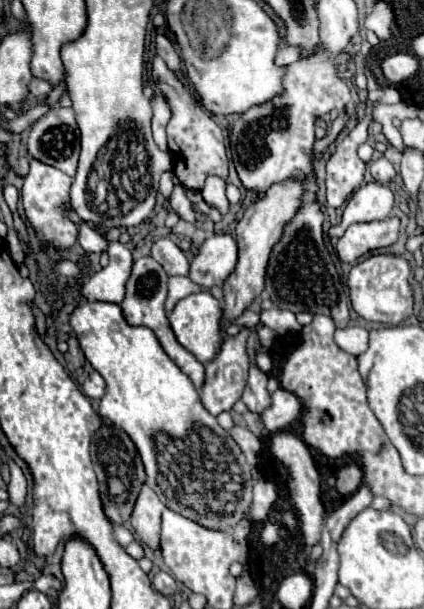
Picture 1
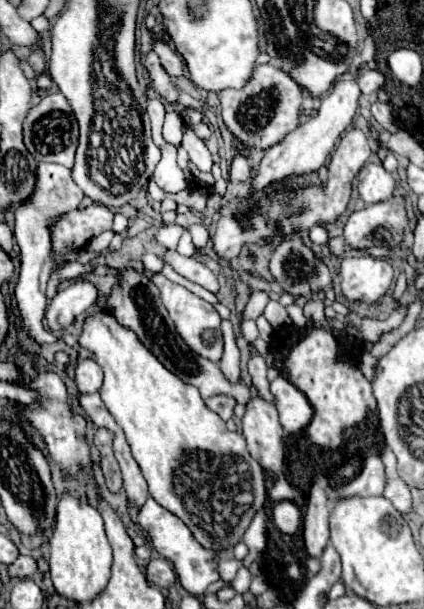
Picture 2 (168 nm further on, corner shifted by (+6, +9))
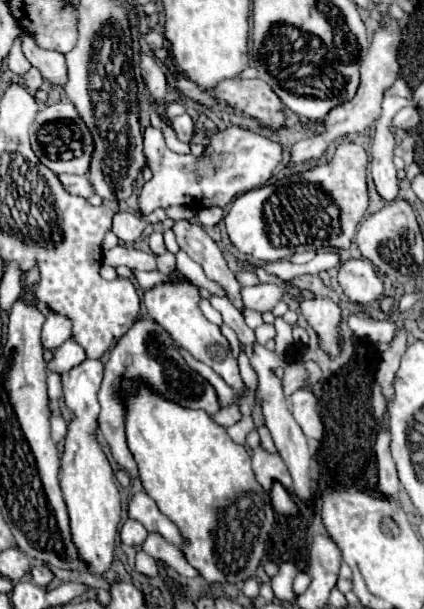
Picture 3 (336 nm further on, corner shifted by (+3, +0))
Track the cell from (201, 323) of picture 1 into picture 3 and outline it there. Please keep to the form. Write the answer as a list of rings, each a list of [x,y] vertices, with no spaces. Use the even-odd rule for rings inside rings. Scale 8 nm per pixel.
[[[158,284],[150,290],[146,290],[144,294],[144,304],[148,308],[148,316],[152,316],[154,320],[162,322],[162,326],[170,332],[170,336],[184,348],[188,350],[196,360],[208,364],[212,370],[216,370],[228,386],[236,388],[236,390],[242,390],[244,382],[240,378],[240,372],[238,372],[238,362],[232,358],[232,352],[230,352],[230,344],[228,340],[220,334],[220,328],[212,322],[208,322],[198,306],[198,288],[192,286],[192,284]]]

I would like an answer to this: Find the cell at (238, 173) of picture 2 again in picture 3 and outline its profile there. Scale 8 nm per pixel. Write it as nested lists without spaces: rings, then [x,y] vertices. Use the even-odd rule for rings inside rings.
[[[152,126],[144,130],[144,150],[146,158],[150,158],[150,170],[154,176],[144,184],[140,192],[142,214],[150,214],[156,208],[168,206],[194,206],[194,210],[208,206],[224,208],[242,192],[264,186],[282,160],[282,148],[278,142],[262,138],[248,130],[240,130],[238,126],[230,126],[224,132],[212,134],[210,146],[198,160],[192,154],[182,156],[172,152],[164,142],[162,132]]]

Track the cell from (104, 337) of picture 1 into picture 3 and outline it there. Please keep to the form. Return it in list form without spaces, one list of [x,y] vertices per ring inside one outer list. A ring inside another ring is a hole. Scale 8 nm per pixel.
[[[120,376],[118,382],[116,382],[116,386],[118,386],[118,390],[122,392],[122,394],[120,394],[120,400],[122,400],[122,404],[124,404],[124,420],[126,420],[128,448],[130,448],[130,452],[134,454],[134,460],[138,462],[138,468],[140,468],[140,480],[142,480],[142,486],[144,486],[146,494],[158,504],[158,508],[162,510],[162,514],[166,514],[166,516],[180,528],[182,536],[188,540],[188,546],[182,548],[186,560],[188,560],[188,562],[190,562],[190,564],[192,564],[192,566],[194,566],[206,580],[210,580],[210,582],[222,582],[222,580],[226,580],[224,574],[218,572],[216,562],[214,562],[214,546],[210,546],[210,526],[214,526],[214,510],[218,510],[218,502],[226,502],[226,498],[230,498],[230,494],[238,494],[238,490],[258,490],[260,484],[258,484],[258,480],[256,480],[256,476],[254,476],[254,472],[252,472],[248,450],[246,450],[242,444],[234,444],[234,440],[228,436],[226,428],[218,426],[218,424],[216,424],[204,410],[184,408],[184,406],[180,406],[180,404],[172,402],[172,400],[166,400],[162,394],[154,392],[148,384],[140,382],[140,380],[134,380],[134,378],[124,378],[124,376]]]

